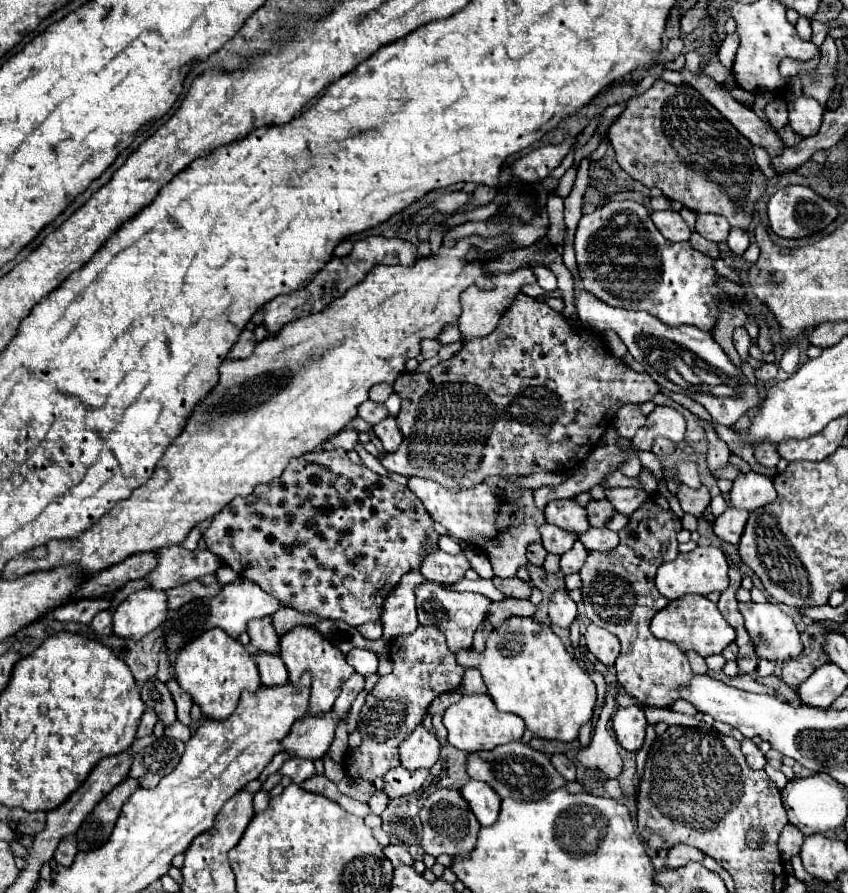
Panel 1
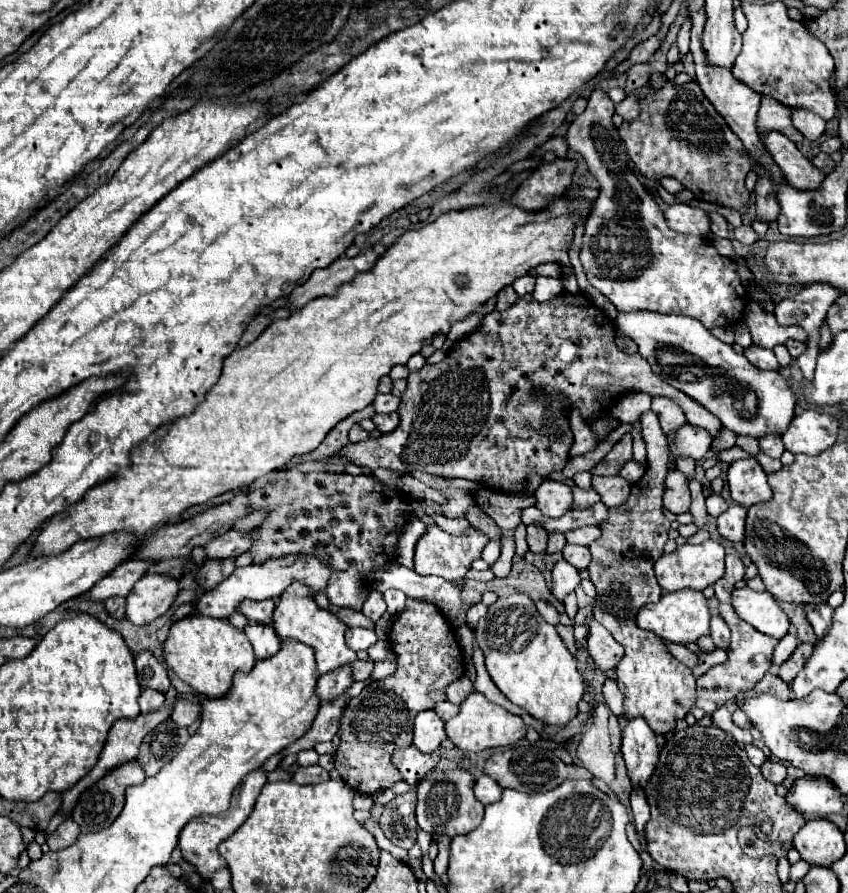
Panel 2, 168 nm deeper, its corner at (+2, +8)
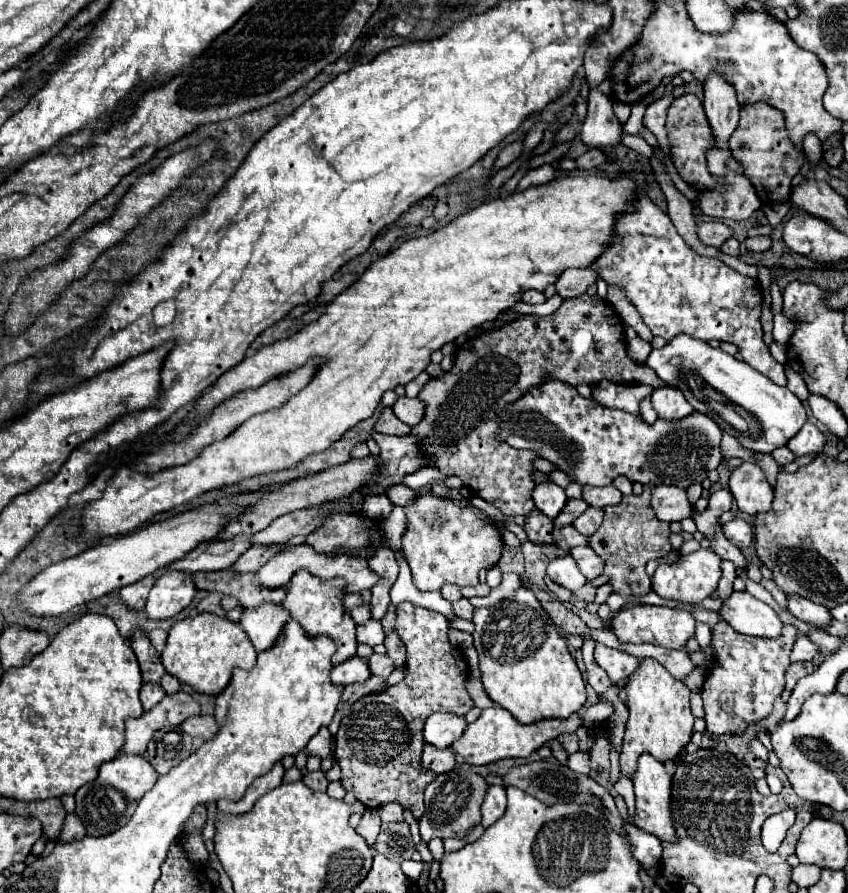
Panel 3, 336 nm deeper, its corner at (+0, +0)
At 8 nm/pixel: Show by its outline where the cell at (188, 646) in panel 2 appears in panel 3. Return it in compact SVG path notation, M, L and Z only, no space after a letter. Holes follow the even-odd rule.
M201 613L177 621L171 627L167 647L161 653L161 661L167 673L193 687L197 693L219 695L229 685L235 667L239 669L255 667L257 651L251 647L249 637L237 623L231 623L225 617L217 617L211 613Z

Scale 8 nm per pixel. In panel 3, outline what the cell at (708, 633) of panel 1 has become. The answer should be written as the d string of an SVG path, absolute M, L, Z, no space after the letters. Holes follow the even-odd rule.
M631 605L621 609L613 621L613 633L625 643L653 643L667 649L683 649L691 637L695 637L695 619L685 609L669 609L655 605Z

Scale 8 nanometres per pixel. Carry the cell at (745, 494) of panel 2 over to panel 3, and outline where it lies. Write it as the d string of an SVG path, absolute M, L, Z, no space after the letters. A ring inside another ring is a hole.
M745 461L741 467L737 467L729 477L729 489L739 511L747 515L759 515L771 509L773 489L757 463Z

